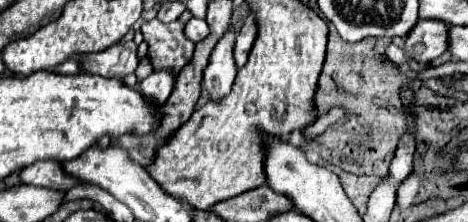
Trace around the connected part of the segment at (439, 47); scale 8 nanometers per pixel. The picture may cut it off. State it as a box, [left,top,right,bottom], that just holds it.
[403,20,449,64]

